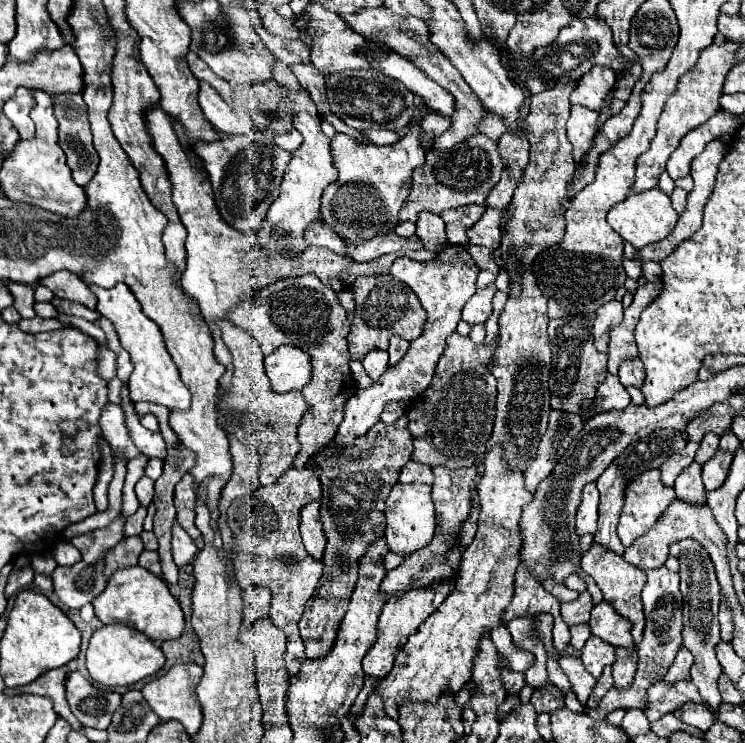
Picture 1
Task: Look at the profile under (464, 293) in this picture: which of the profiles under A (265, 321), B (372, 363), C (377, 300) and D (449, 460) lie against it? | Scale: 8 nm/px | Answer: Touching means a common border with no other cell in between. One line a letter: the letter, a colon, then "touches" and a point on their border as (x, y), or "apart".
A: touches (342, 415)
B: touches (380, 375)
C: touches (418, 300)
D: touches (436, 367)

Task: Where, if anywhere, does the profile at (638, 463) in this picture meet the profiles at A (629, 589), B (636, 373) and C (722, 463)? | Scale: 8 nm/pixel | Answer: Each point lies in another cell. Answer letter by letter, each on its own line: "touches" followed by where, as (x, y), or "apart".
A: touches (607, 548)
B: apart
C: apart

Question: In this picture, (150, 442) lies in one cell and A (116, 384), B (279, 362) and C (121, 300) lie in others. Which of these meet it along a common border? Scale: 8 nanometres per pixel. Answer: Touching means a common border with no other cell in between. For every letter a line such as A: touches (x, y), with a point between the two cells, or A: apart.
A: touches (120, 395)
B: apart
C: touches (128, 395)

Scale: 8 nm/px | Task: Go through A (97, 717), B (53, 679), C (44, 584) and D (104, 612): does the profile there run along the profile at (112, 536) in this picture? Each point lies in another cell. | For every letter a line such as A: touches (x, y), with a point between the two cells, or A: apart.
A: apart
B: apart
C: touches (52, 583)
D: touches (102, 591)

